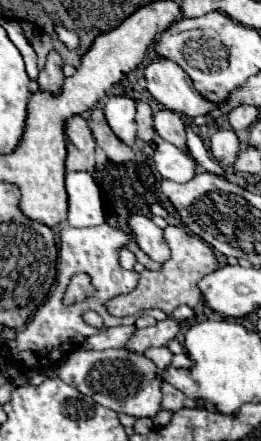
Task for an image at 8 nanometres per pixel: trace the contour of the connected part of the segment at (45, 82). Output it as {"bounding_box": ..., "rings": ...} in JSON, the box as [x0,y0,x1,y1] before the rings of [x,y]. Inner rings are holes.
{"bounding_box":[39,51,63,95],"rings":[[[49,51],[47,53],[47,65],[45,69],[39,73],[39,89],[41,91],[47,91],[47,93],[53,93],[53,95],[59,95],[61,87],[63,87],[63,71],[61,71],[63,63],[61,63],[61,57],[57,51]]]}

